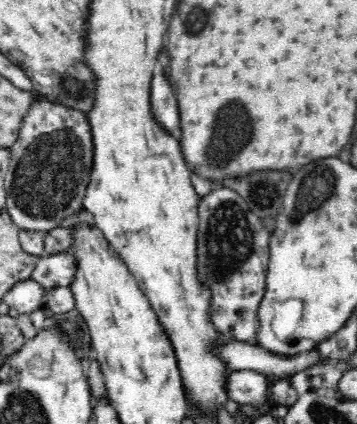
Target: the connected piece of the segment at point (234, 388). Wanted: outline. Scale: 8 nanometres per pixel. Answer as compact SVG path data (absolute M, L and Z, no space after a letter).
M239 370L228 374L228 395L238 404L252 404L264 406L266 402L271 402L270 399L270 382L263 374L258 374L253 370Z

